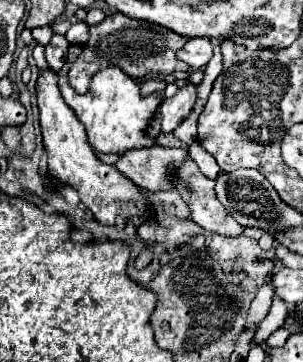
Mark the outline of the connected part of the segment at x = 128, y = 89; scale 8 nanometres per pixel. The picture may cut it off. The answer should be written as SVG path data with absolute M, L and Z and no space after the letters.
M70 45L68 49L68 57L66 57L66 65L58 71L60 75L60 93L66 99L66 103L74 109L76 117L82 121L82 125L86 127L88 133L88 143L102 153L124 153L128 149L138 149L138 147L146 147L146 145L154 145L152 139L148 139L142 131L148 127L156 107L158 107L158 95L150 95L150 97L142 97L140 95L140 85L126 75L122 69L118 69L116 65L110 65L106 69L100 69L94 77L92 77L92 85L88 89L88 93L78 95L66 79L68 67L78 59L78 55L82 53L82 45Z

